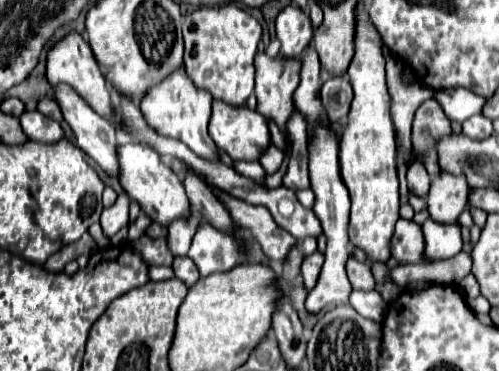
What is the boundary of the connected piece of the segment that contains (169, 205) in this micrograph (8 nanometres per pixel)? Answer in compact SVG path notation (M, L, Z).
M129 142L117 146L117 160L119 160L119 184L129 194L129 198L141 204L141 210L147 216L151 216L159 224L169 226L173 218L185 218L185 214L189 214L191 206L189 200L185 198L185 188L181 186L179 176L167 164L163 164L161 156L155 150L151 150L145 144Z

